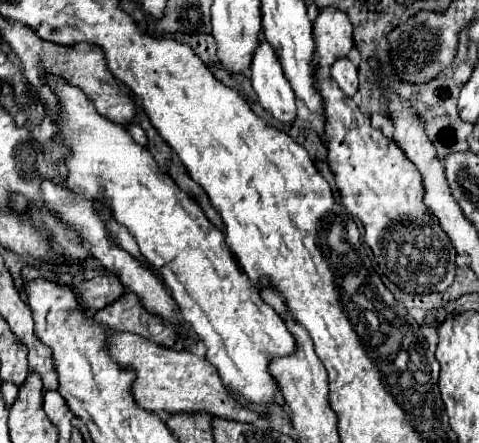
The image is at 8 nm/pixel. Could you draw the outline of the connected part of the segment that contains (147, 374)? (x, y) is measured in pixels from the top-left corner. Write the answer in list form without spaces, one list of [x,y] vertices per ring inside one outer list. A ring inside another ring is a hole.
[[[113,333],[109,337],[109,353],[111,357],[127,367],[133,367],[137,371],[137,379],[133,385],[133,395],[137,405],[149,411],[167,411],[167,413],[181,413],[181,411],[207,411],[211,415],[243,421],[243,423],[255,423],[263,419],[253,409],[245,409],[241,403],[237,403],[231,393],[225,389],[217,369],[205,361],[205,357],[197,357],[195,353],[183,349],[165,349],[163,345],[157,345],[145,337],[133,335],[133,333]]]

